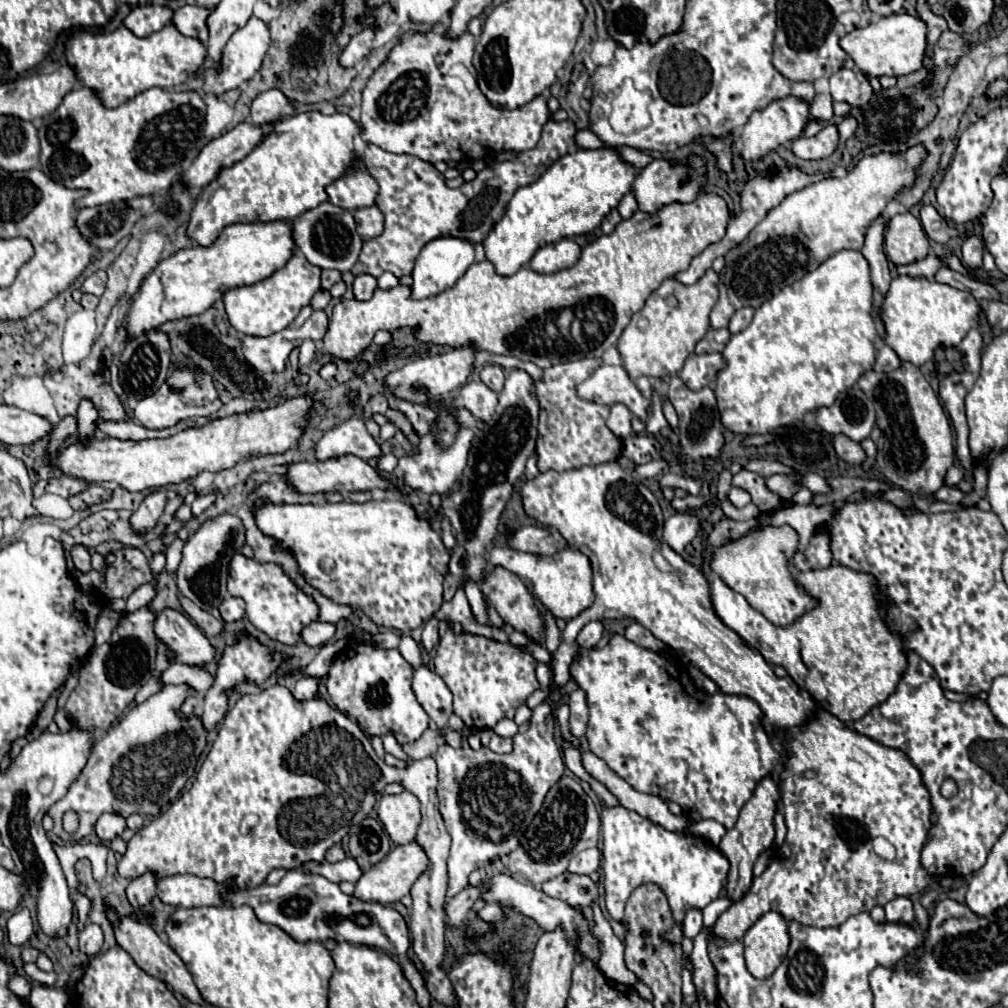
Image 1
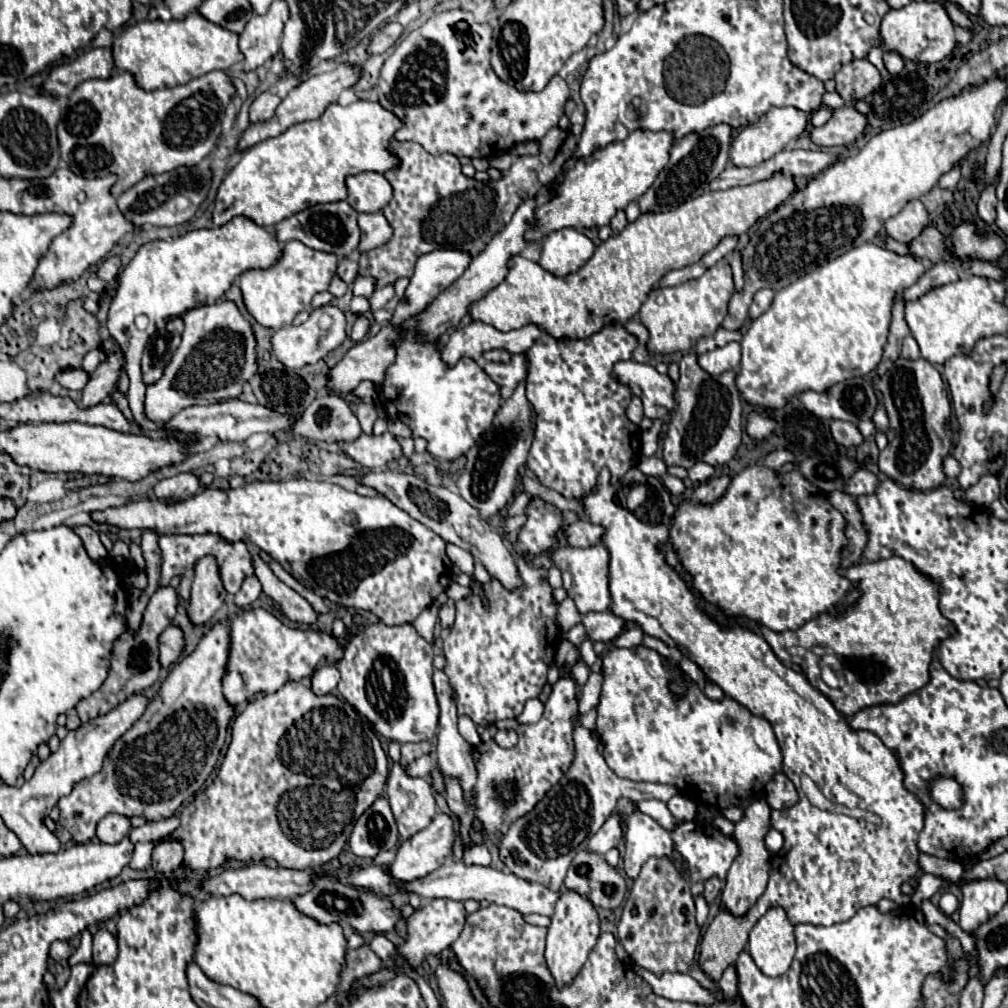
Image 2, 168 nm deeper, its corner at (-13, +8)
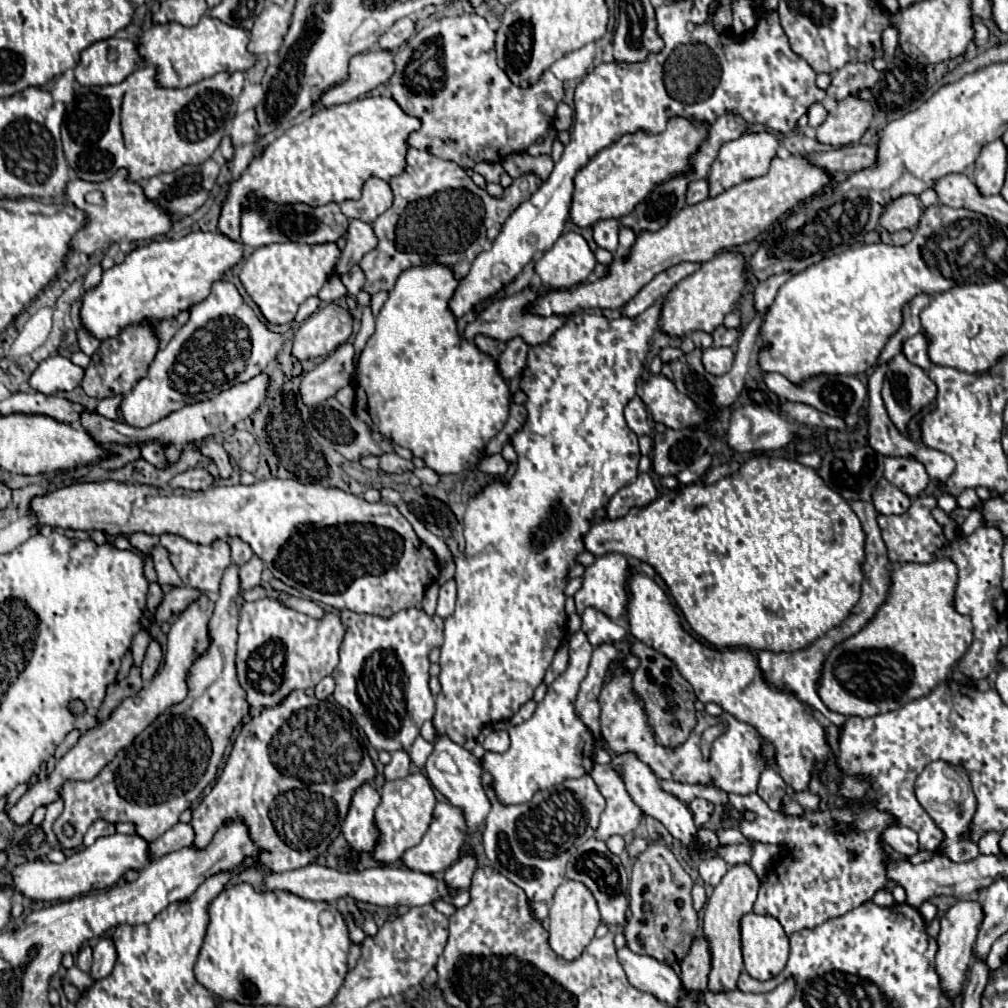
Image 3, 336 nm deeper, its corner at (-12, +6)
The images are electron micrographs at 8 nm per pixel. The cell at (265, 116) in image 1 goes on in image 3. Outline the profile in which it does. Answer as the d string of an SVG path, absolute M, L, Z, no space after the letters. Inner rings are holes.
M247 110L243 114L237 114L231 124L229 134L231 134L233 146L255 142L259 138L259 122L255 116L255 110Z

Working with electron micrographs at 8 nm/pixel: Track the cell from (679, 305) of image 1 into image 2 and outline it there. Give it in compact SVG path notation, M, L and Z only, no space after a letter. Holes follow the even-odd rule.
M724 258L712 268L708 268L696 280L688 280L674 288L654 288L640 308L640 320L650 330L648 340L650 354L656 356L692 350L698 338L712 336L728 312L732 292L734 292L732 268Z

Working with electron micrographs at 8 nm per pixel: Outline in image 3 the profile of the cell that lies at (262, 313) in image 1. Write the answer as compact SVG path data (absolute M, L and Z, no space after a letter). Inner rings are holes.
M295 242L263 246L251 252L239 278L269 324L291 324L299 306L309 296L319 294L325 280L331 276L339 254L337 246L297 246Z

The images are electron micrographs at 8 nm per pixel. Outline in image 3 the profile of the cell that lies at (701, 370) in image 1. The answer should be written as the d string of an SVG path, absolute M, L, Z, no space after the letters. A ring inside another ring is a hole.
M723 346L723 348L703 350L703 366L709 374L715 374L715 376L729 372L733 366L733 348Z

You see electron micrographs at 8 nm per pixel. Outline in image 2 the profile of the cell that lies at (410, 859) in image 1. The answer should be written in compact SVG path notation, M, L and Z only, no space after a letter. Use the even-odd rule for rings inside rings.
M440 812L434 816L432 824L424 830L420 830L418 834L414 834L412 838L408 838L406 842L400 844L398 852L396 852L396 860L390 866L390 874L400 880L400 882L410 882L410 880L418 880L430 872L434 872L436 868L440 868L444 864L444 860L452 854L452 846L456 840L456 828L454 828L454 820Z

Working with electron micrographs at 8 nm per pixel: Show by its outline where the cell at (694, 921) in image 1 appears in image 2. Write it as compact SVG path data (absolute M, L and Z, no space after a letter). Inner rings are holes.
M706 880L706 888L704 888L704 898L706 902L712 902L722 888L722 880Z

